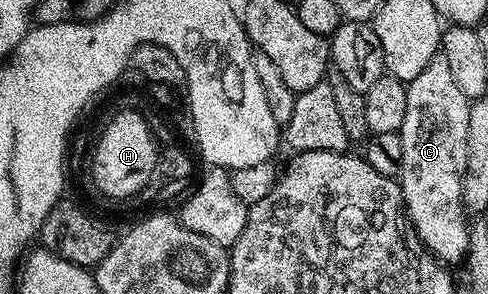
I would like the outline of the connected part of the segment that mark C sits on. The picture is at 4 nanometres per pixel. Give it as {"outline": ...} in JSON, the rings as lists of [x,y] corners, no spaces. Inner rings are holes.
{"outline":[[[437,54],[430,66],[426,66],[418,78],[407,81],[407,85],[406,118],[402,118],[399,131],[402,138],[402,166],[398,183],[404,195],[404,208],[424,247],[445,265],[459,265],[468,254],[470,229],[470,216],[462,198],[462,178],[466,174],[466,150],[470,134],[470,102],[454,83],[450,66],[442,54]]]}

